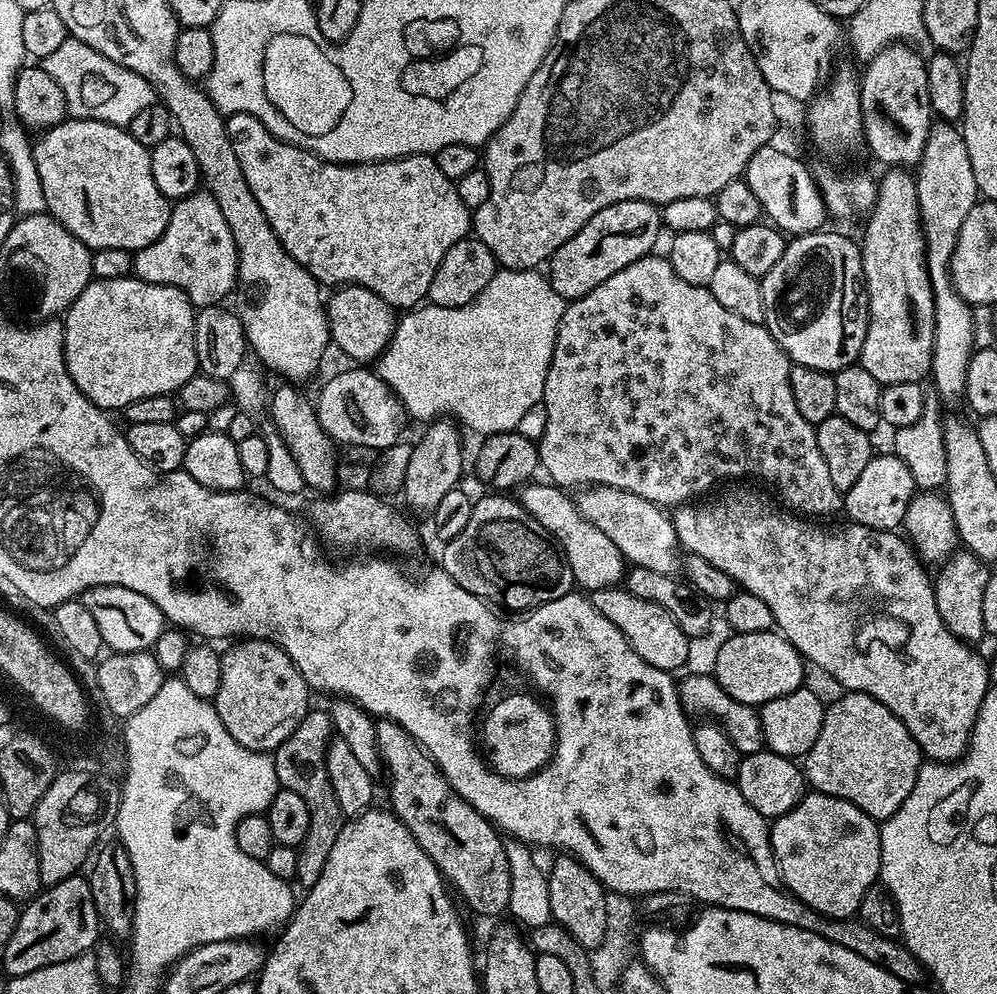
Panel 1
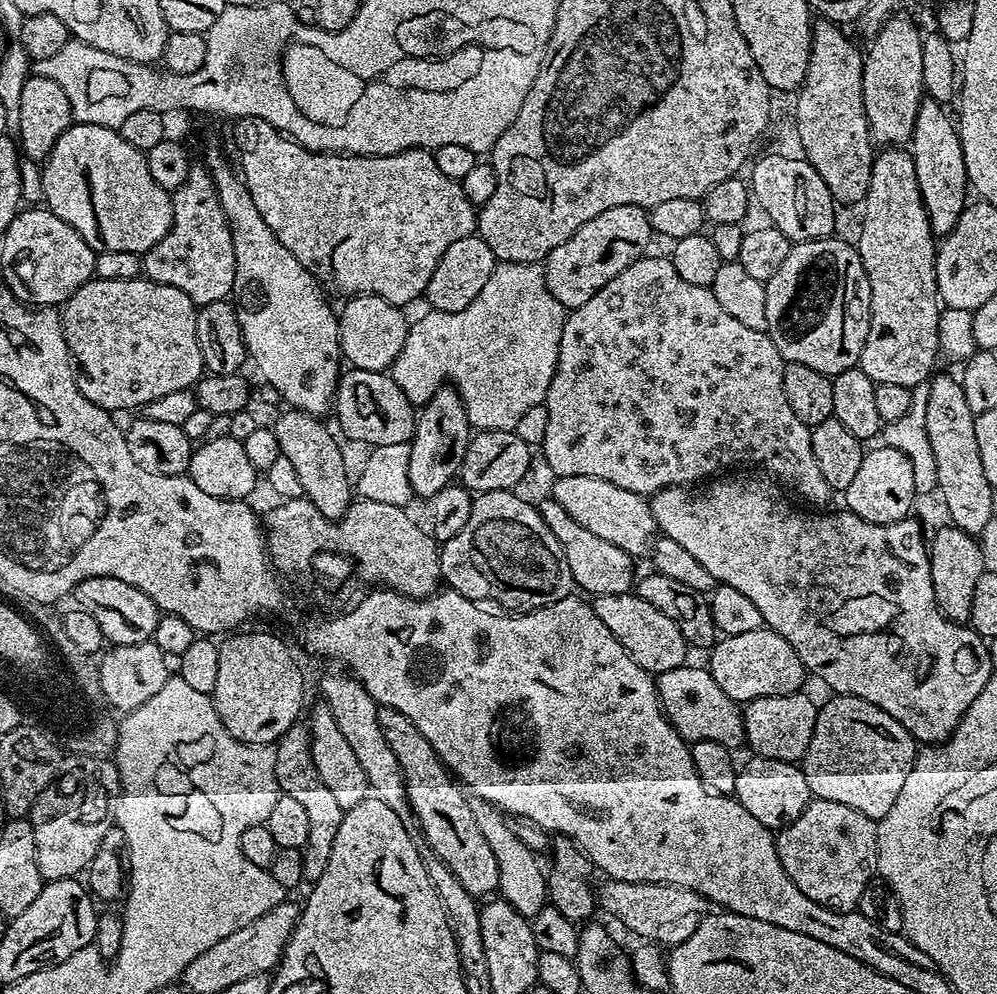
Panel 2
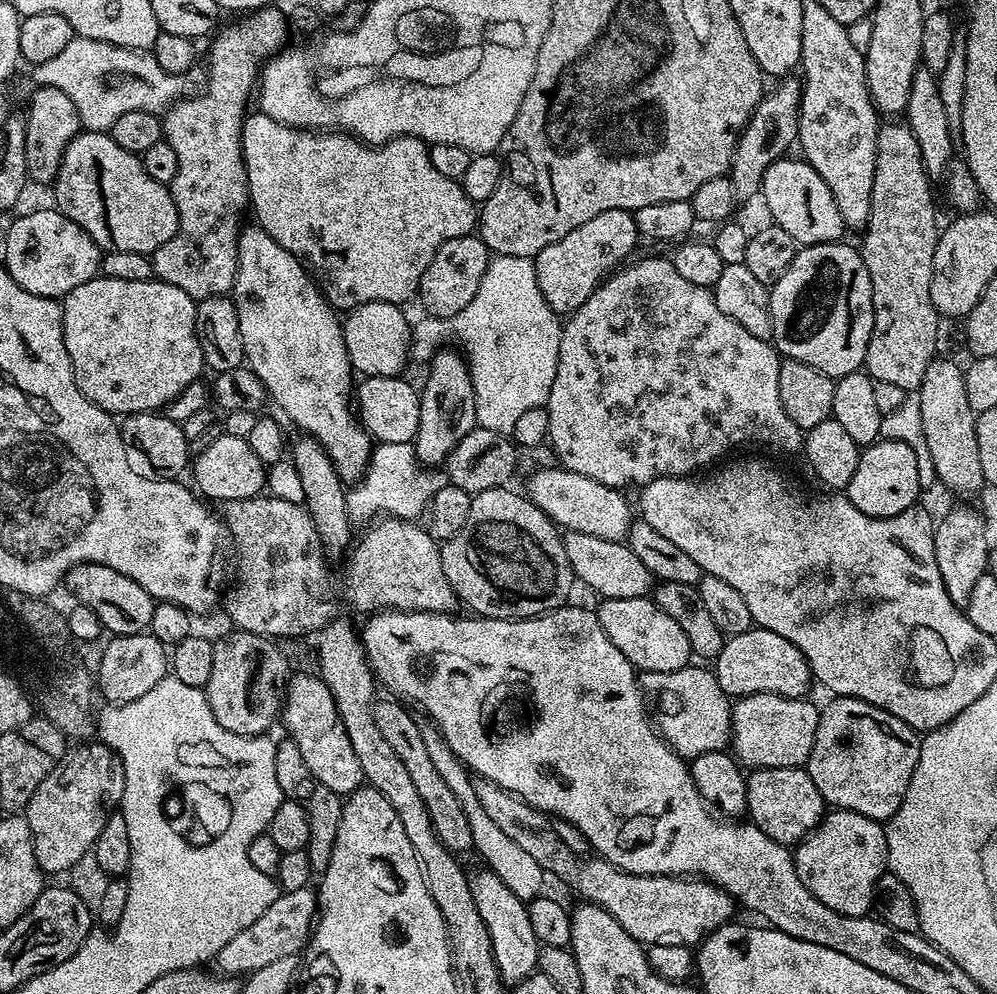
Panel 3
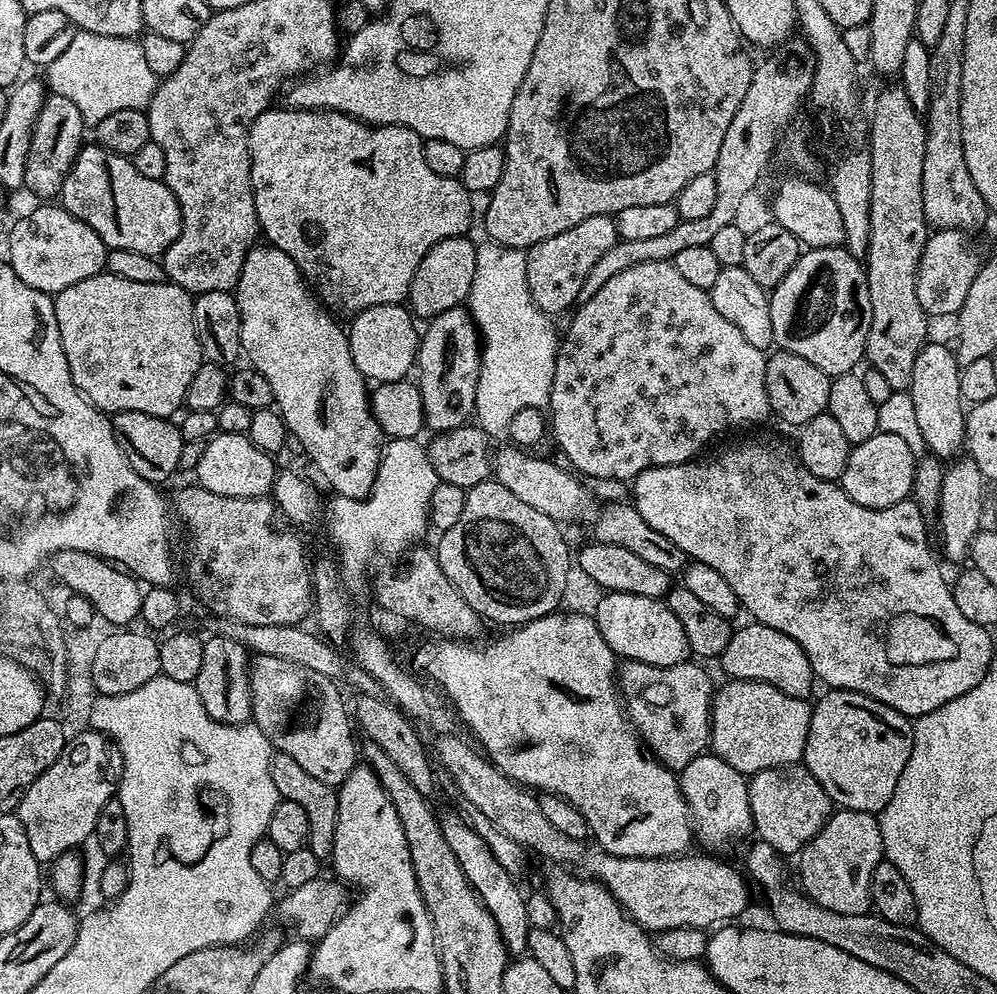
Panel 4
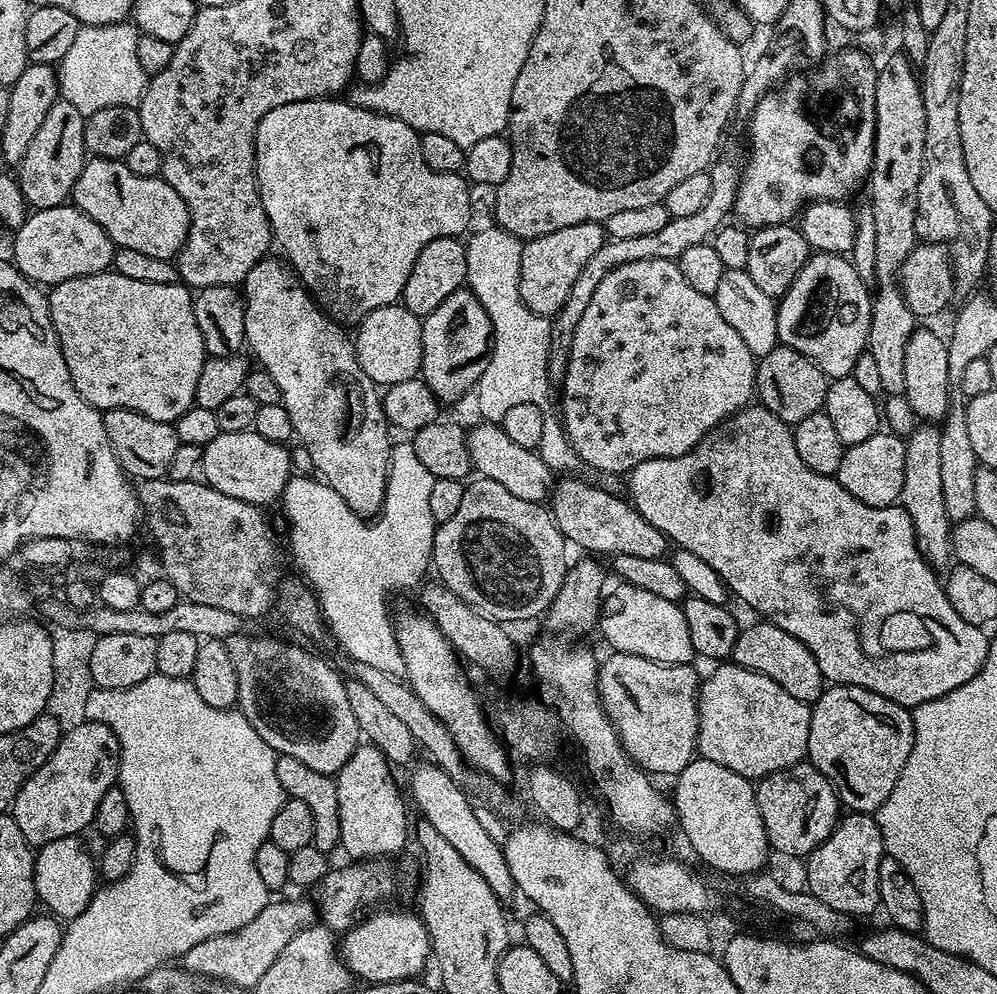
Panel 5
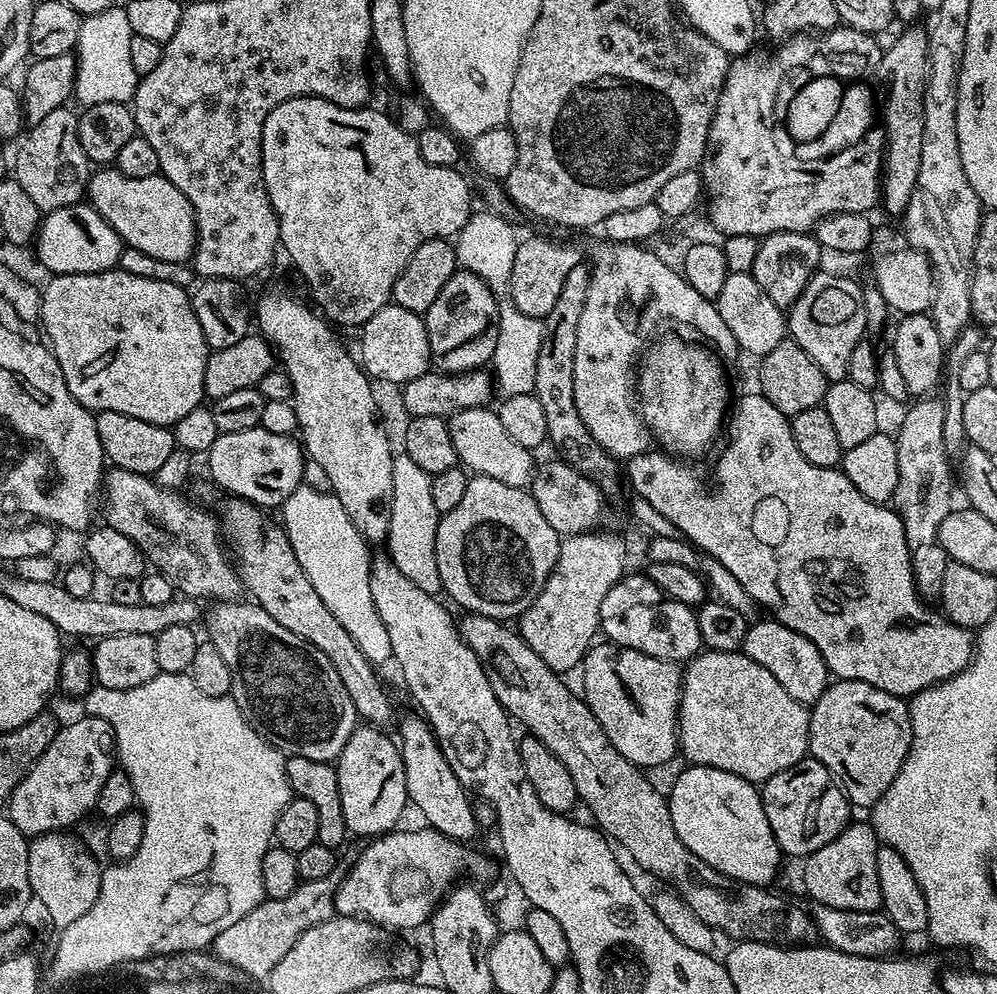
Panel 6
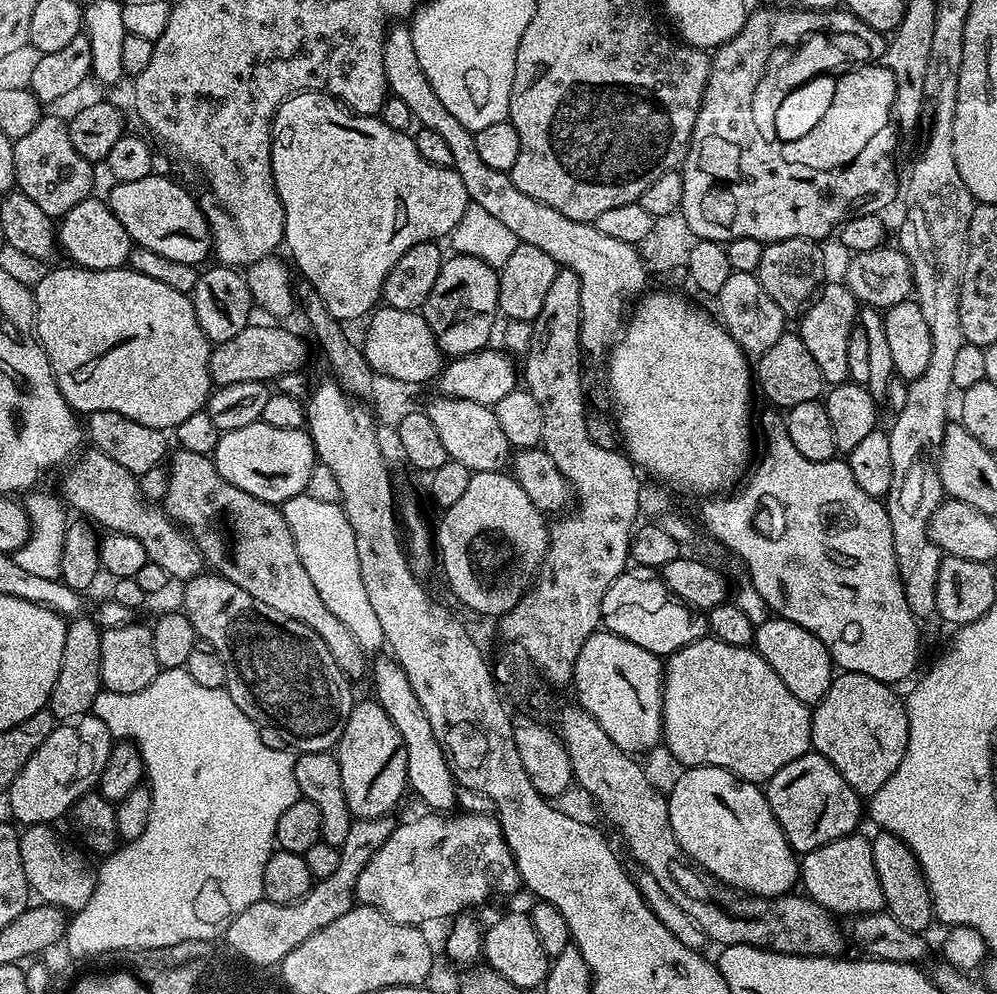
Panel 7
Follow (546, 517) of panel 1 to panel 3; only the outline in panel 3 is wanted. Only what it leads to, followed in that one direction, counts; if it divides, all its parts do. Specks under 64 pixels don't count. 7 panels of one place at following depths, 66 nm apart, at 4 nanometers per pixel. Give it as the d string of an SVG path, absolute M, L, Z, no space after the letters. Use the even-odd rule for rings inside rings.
M565 531L562 539L573 577L579 583L581 580L590 591L597 592L597 597L621 600L648 596L653 591L652 572L646 566L642 566L642 558L638 558L638 554L634 554L634 550L627 543L570 531Z

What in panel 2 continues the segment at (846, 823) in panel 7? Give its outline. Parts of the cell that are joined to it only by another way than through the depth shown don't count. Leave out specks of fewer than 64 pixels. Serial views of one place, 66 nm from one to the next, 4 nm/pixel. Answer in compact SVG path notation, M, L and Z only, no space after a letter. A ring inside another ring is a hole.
M759 754L753 755L753 760L739 765L736 774L736 801L746 806L747 812L758 818L762 826L779 830L794 822L806 810L812 801L813 794L806 782L806 774L799 763L791 759L771 760Z

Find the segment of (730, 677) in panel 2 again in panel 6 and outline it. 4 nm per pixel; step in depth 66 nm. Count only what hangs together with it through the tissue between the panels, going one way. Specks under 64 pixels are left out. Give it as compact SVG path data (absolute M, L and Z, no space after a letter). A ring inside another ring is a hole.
M764 618L757 622L749 623L748 633L744 639L742 649L744 655L749 656L756 664L766 666L778 682L782 682L782 690L790 694L799 704L811 706L828 689L830 683L830 673L818 646L810 642L802 634L790 630L784 624L779 624L777 620Z

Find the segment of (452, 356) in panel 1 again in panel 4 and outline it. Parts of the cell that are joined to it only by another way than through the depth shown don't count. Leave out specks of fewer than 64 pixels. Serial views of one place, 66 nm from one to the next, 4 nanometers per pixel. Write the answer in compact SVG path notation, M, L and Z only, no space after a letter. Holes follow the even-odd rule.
M491 242L481 243L476 250L478 266L474 266L474 282L470 286L470 294L466 307L472 313L472 321L482 337L480 354L480 377L476 391L475 419L478 427L489 438L503 437L507 433L514 414L527 408L548 408L550 390L554 382L556 369L556 350L558 347L558 332L553 317L548 316L530 298L530 286L526 282L527 255L519 248L507 248Z

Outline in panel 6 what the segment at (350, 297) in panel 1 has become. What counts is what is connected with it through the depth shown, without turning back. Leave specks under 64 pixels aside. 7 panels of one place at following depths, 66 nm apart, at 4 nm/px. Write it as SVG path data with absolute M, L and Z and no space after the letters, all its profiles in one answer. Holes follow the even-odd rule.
M390 302L382 310L378 310L374 318L370 318L362 325L358 335L360 335L358 360L373 381L385 380L388 384L403 386L429 371L432 351L421 313L411 312Z

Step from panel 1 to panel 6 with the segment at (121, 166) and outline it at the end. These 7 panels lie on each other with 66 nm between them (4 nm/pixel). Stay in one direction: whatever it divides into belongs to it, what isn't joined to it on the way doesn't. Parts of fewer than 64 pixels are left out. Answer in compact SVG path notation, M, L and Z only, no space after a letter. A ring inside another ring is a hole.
M104 166L91 173L86 193L87 203L114 226L127 247L142 250L142 254L151 254L153 258L163 258L165 262L188 262L196 250L196 215L182 190L174 186L165 176L155 175L150 178L130 178L122 174L115 166Z

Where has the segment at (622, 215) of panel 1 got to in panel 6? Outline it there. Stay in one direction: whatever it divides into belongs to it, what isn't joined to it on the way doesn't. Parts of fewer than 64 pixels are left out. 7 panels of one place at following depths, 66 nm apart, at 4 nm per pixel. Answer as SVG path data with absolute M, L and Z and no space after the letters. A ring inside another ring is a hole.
M528 236L520 240L518 254L514 254L514 266L510 269L510 286L506 296L511 304L530 318L543 320L550 314L570 270L582 262L580 252L572 244L559 244L548 236Z

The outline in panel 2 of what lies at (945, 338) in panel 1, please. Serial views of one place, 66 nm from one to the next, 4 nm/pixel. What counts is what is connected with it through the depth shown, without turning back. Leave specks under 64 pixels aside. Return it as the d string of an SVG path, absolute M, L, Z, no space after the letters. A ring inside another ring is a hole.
M925 98L920 104L916 125L912 131L910 151L914 158L914 174L918 174L918 190L922 190L922 202L930 218L932 235L943 238L958 222L969 203L970 185L966 174L966 158L962 154L962 142L957 121L936 100Z

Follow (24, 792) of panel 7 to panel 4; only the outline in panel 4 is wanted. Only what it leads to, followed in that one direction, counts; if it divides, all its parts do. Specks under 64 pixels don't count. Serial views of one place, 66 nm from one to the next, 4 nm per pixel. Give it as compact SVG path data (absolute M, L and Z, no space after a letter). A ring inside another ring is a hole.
M95 730L80 732L64 745L62 754L26 790L18 809L22 822L22 830L26 830L26 839L30 842L30 850L34 850L34 858L41 862L53 862L60 855L79 849L84 839L91 837L98 822L99 811L106 802L118 792L120 775L124 769L124 759L120 753L120 745L110 736Z

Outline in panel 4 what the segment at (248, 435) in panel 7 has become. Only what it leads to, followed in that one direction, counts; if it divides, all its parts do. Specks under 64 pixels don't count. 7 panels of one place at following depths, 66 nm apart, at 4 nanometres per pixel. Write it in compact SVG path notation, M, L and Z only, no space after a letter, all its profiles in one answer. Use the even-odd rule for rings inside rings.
M220 432L208 440L206 452L194 471L195 483L223 496L238 498L268 496L273 491L278 471L278 465L272 460L275 459L269 453L254 446L254 442L247 434Z

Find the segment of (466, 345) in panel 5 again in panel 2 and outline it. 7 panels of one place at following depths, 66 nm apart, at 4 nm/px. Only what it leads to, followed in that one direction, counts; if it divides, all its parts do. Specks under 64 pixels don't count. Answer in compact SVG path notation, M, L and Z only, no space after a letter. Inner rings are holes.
M441 386L419 409L416 434L408 444L410 450L408 473L413 497L427 498L438 494L442 486L451 484L457 479L469 439L470 425L462 398L456 393L455 388Z

